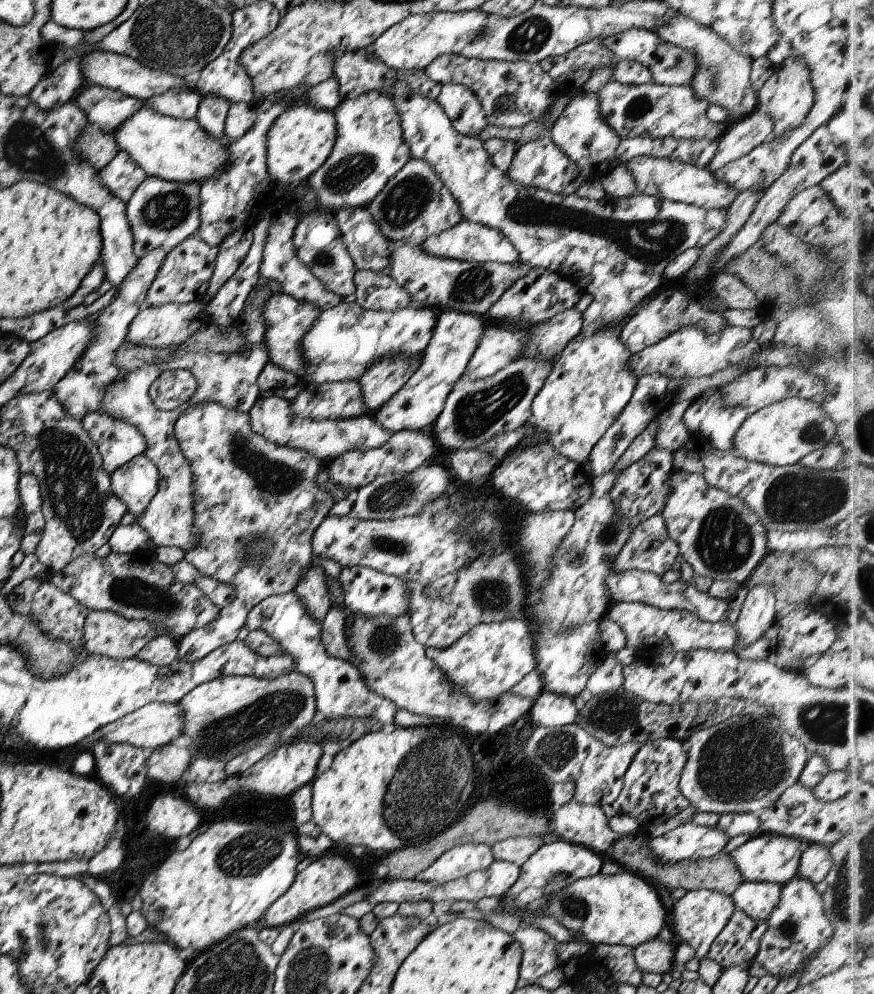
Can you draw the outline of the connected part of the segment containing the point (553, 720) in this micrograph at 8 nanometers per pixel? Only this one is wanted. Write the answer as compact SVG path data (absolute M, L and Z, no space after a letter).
M542 690L527 712L533 724L542 727L560 727L574 722L578 710L568 696Z

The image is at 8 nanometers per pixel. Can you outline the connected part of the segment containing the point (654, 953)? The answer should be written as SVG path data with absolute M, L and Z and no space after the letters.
M657 937L633 949L635 966L643 973L663 975L672 969L674 942L660 942Z

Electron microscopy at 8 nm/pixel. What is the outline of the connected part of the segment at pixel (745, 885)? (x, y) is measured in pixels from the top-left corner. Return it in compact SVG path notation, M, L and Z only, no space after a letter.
M742 881L730 894L734 910L743 911L754 921L765 921L776 907L782 885L755 881Z

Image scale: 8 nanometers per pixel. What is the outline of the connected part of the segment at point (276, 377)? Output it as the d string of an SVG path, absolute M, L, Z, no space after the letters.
M269 361L259 372L256 383L259 387L259 396L279 397L287 402L304 387L303 382L293 373L281 370Z

